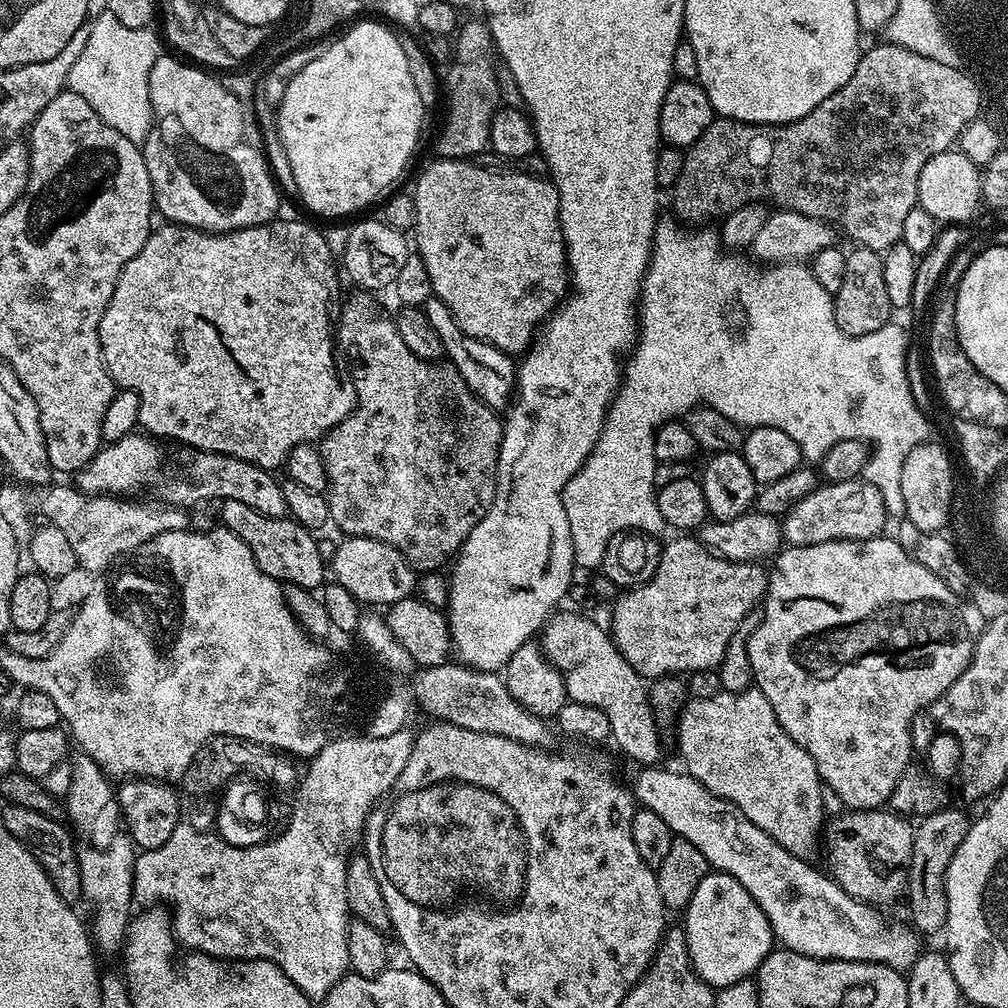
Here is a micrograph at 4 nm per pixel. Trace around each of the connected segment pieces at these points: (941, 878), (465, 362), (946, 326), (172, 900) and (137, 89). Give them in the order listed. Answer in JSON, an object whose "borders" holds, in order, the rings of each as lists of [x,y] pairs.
{"borders":[[[[945,806],[939,812],[923,817],[914,828],[906,900],[910,902],[913,929],[921,935],[938,931],[941,933],[947,927],[948,899],[945,894],[945,876],[958,846],[962,846],[966,838],[970,823],[970,816],[952,807]]],[[[435,298],[427,300],[422,307],[426,318],[430,318],[430,326],[434,326],[438,339],[442,341],[444,356],[450,361],[452,367],[458,370],[458,374],[462,374],[466,386],[470,386],[472,393],[494,410],[507,409],[516,391],[517,365],[513,357],[478,338],[467,336],[441,300]]],[[[966,248],[955,254],[951,260],[948,270],[944,276],[944,284],[936,294],[932,306],[932,316],[930,318],[930,332],[928,334],[928,354],[930,364],[934,374],[934,380],[938,392],[945,406],[953,413],[955,417],[960,418],[963,414],[972,414],[972,392],[974,392],[974,378],[981,378],[982,374],[970,362],[962,350],[960,339],[956,330],[956,312],[957,312],[957,290],[961,284],[962,278],[965,277],[966,270],[970,268],[973,258],[976,257],[977,251],[972,248]]],[[[405,726],[394,734],[386,734],[386,738],[367,734],[341,735],[322,746],[317,754],[320,760],[311,757],[316,768],[308,764],[306,772],[312,775],[312,788],[320,788],[320,792],[312,792],[312,804],[308,804],[312,816],[308,816],[308,824],[304,824],[312,836],[296,828],[296,840],[292,840],[292,832],[285,827],[283,830],[288,836],[282,832],[279,834],[284,838],[284,844],[288,844],[288,856],[276,856],[272,848],[264,848],[261,854],[258,842],[252,842],[252,852],[236,852],[236,848],[228,848],[228,842],[204,840],[204,834],[198,834],[195,823],[182,822],[162,846],[141,851],[135,857],[133,901],[137,905],[144,904],[140,906],[156,906],[159,900],[172,904],[172,930],[185,949],[203,952],[225,962],[269,960],[279,966],[286,978],[290,978],[290,982],[294,982],[309,1000],[322,1002],[349,971],[346,930],[350,913],[346,898],[346,870],[350,853],[361,843],[372,809],[391,793],[388,791],[396,788],[398,774],[406,770],[412,747],[417,742],[410,729]]],[[[104,11],[92,24],[90,38],[82,46],[82,54],[70,66],[67,87],[74,94],[86,98],[94,106],[94,114],[114,126],[118,134],[130,142],[143,145],[152,129],[152,103],[150,102],[150,70],[162,54],[160,40],[151,27],[131,28],[122,26],[110,11]]]]}

